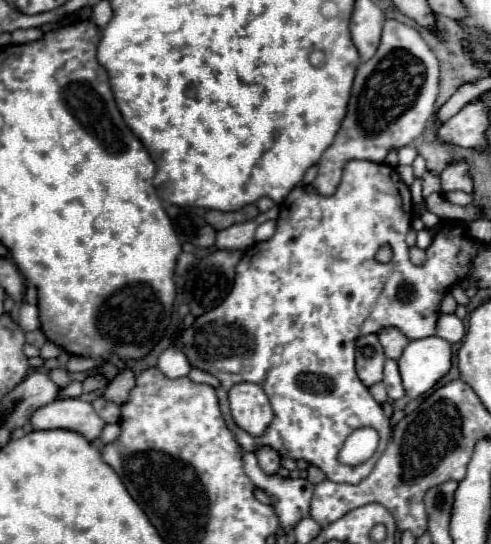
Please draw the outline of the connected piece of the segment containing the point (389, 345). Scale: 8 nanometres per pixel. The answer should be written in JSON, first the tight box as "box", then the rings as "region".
{"box":[377,327,407,359],"region":[[[387,327],[387,329],[383,329],[383,331],[379,331],[377,333],[377,337],[379,337],[379,343],[383,345],[383,349],[385,349],[385,357],[387,359],[399,359],[401,357],[401,351],[403,351],[403,345],[407,345],[407,337],[403,337],[397,329],[393,329],[393,327]]]}

